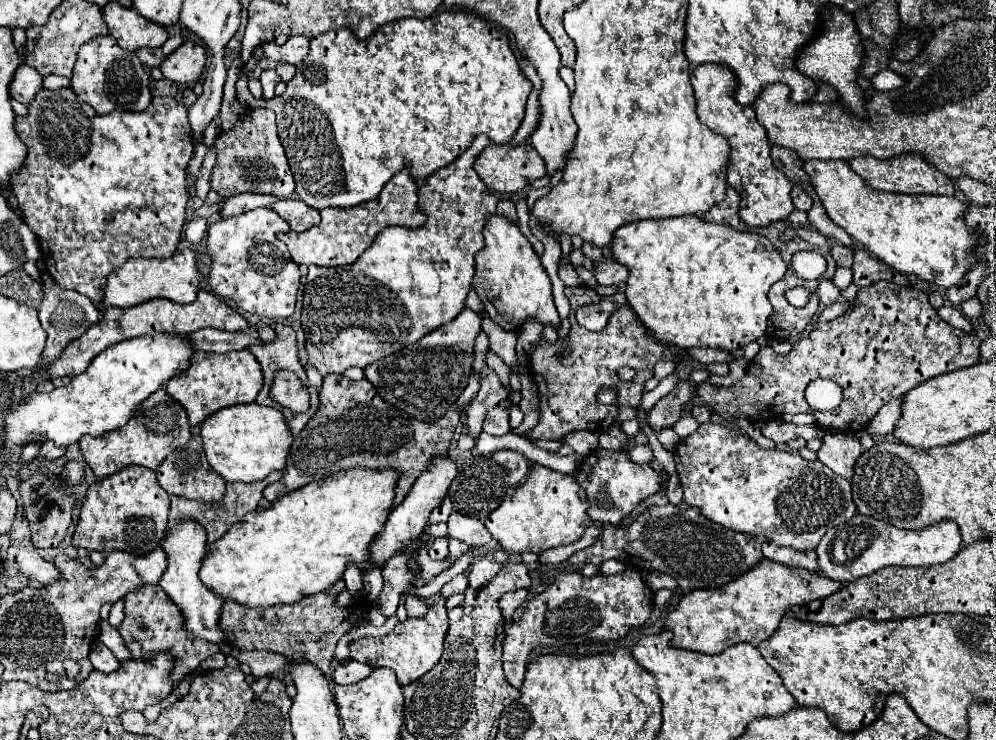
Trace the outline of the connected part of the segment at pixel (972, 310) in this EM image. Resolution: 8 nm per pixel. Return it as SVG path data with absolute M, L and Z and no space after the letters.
M976 296L970 298L970 300L966 300L966 302L962 302L960 308L962 308L962 312L964 312L966 318L978 318L980 316L980 302L978 302Z

